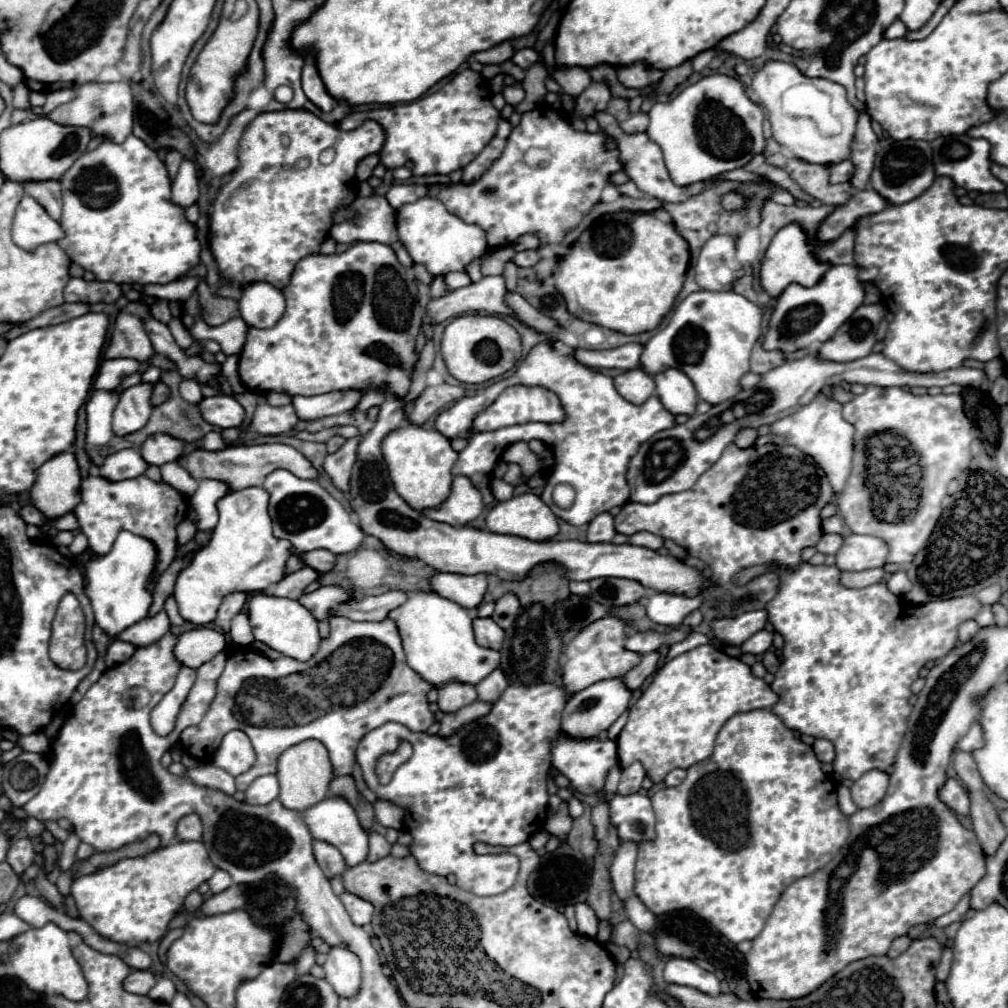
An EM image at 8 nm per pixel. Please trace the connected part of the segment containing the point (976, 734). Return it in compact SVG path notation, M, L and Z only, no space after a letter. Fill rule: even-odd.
M975 721L969 729L969 733L957 743L957 749L965 751L965 753L973 753L975 749L983 747L983 729L979 727L979 721Z

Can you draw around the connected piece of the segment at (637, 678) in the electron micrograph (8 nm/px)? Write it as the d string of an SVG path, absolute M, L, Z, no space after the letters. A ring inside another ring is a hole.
M657 651L643 655L641 663L639 663L637 667L633 667L633 669L623 677L623 683L627 685L627 689L629 689L629 691L639 689L639 687L643 685L643 681L645 681L645 679L655 671L655 667L657 667L659 659L661 659L661 655L659 655Z

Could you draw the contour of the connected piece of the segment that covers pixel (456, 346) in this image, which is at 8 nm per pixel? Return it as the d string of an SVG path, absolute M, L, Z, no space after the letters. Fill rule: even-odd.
M461 315L455 317L443 331L441 355L449 373L461 383L485 383L495 379L521 359L519 333L495 315Z

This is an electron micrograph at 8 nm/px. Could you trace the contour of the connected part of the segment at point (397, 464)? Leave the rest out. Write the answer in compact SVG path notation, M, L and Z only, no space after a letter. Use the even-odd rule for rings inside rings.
M407 423L385 437L383 457L387 461L395 491L411 509L427 511L431 507L441 507L447 501L453 483L451 467L457 459L457 453L451 449L449 439L443 437L439 431Z

